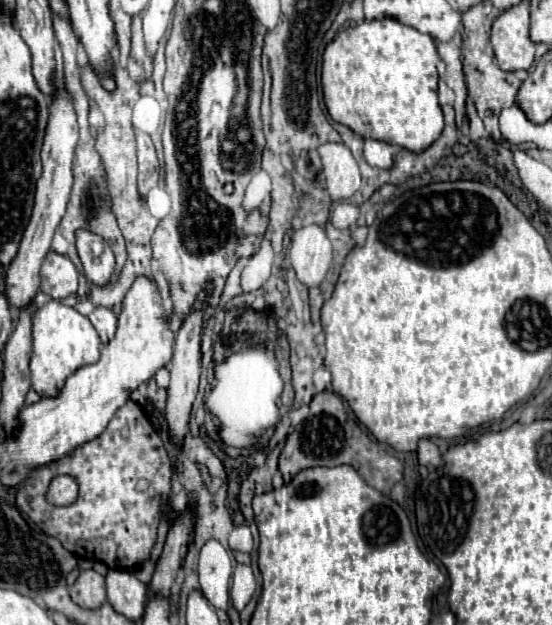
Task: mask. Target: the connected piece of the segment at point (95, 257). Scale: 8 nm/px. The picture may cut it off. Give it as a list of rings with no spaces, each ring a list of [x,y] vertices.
[[[76,230],[76,250],[84,264],[86,278],[92,284],[108,284],[114,270],[114,254],[104,238],[88,230]]]

